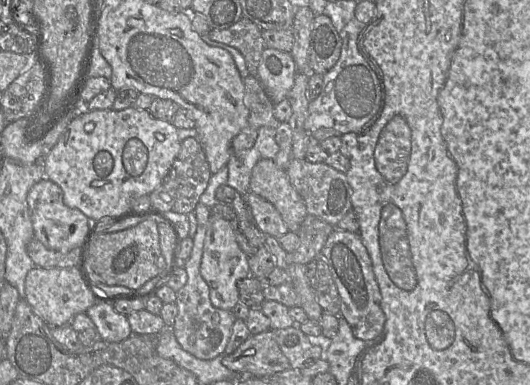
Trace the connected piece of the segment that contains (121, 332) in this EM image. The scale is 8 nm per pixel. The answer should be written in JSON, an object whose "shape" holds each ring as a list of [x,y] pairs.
{"shape":[[[96,302],[86,314],[95,324],[99,339],[107,342],[121,342],[132,334],[127,316],[115,311],[113,305]]]}

